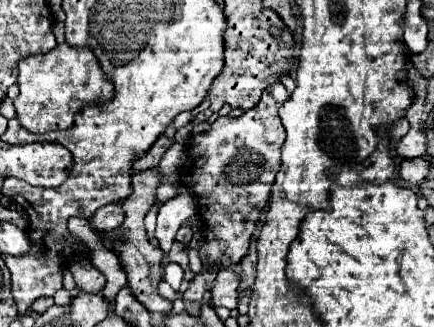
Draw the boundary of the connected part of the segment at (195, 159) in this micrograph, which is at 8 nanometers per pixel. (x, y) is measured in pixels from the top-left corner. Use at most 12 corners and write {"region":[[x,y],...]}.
{"region":[[270,85],[186,141],[200,259],[244,259],[286,139]]}

